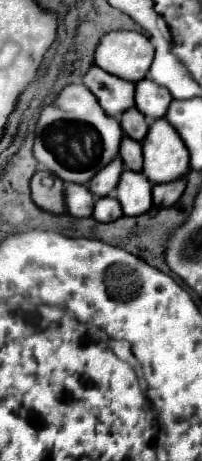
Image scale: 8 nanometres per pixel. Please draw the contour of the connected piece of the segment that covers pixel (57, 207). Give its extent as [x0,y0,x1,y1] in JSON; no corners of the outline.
[31,171,65,213]

